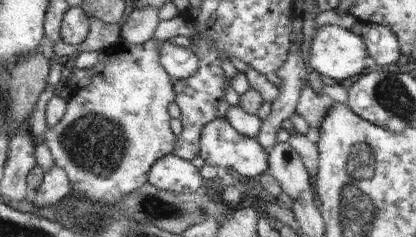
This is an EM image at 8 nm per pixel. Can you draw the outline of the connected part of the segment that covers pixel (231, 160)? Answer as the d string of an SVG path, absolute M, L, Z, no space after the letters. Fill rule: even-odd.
M223 117L211 120L201 128L198 157L203 160L204 164L216 167L222 166L231 172L237 173L243 177L244 183L247 185L254 182L259 174L268 172L265 150L257 144L254 138L247 138L247 136L241 136L239 132L235 132Z

